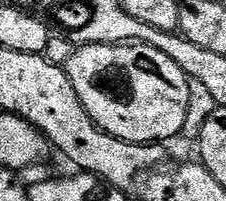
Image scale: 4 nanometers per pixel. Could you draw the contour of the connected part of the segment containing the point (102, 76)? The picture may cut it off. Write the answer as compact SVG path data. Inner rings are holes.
M131 43L128 45L83 45L79 44L71 58L64 66L68 79L72 79L72 87L76 87L76 95L80 95L80 103L88 111L91 119L108 135L116 139L124 139L128 143L166 143L169 137L178 137L184 127L184 119L188 119L188 83L190 78L164 55L164 51L156 51L151 45Z

